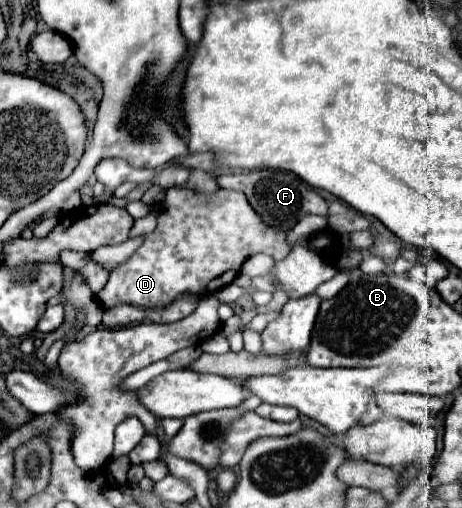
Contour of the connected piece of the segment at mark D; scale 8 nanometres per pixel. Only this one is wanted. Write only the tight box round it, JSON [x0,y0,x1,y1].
[97,188,291,308]

